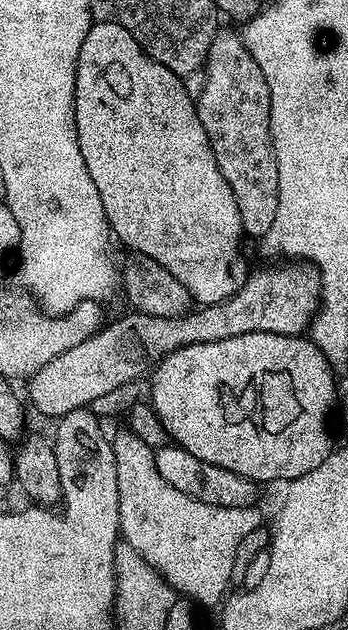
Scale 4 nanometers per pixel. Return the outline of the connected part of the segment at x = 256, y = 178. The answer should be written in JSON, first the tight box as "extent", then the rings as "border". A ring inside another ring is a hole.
{"extent":[195,29,279,236],"border":[[[221,29],[211,41],[203,74],[205,84],[201,94],[195,99],[199,121],[203,121],[203,129],[211,141],[211,149],[215,153],[219,173],[227,177],[227,185],[231,185],[231,193],[235,193],[235,205],[239,205],[241,230],[246,236],[266,235],[268,231],[273,230],[275,213],[279,213],[279,173],[271,137],[271,93],[267,89],[263,69],[255,65],[255,57],[251,57],[251,53],[236,30]]]}

